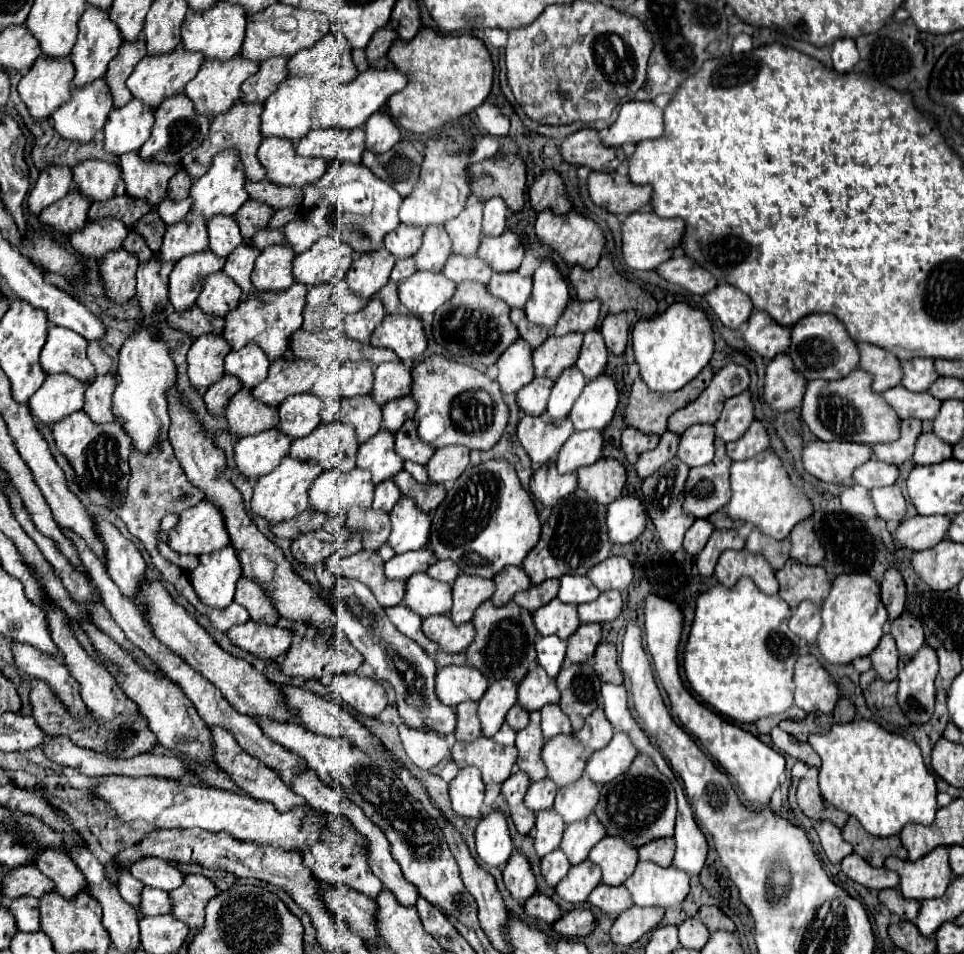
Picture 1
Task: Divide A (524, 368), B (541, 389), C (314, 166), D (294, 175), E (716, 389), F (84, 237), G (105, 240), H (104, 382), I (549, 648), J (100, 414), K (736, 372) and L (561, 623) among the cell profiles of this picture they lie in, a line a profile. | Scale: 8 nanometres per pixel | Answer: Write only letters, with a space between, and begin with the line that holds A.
A
B
C D
E K
F G
H J
I
L

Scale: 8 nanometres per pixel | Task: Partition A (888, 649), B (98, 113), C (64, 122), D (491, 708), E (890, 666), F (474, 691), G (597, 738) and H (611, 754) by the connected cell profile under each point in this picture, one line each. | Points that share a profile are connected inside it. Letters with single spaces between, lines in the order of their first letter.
A E
B C
D
F
G
H

